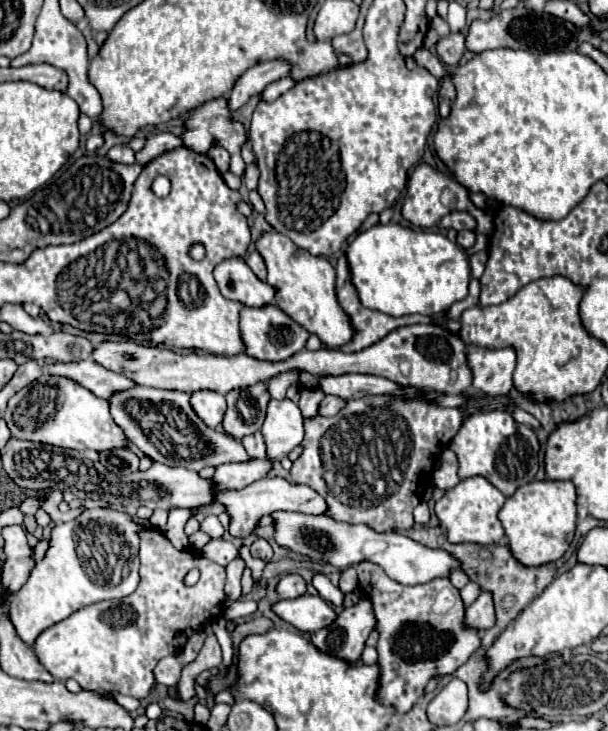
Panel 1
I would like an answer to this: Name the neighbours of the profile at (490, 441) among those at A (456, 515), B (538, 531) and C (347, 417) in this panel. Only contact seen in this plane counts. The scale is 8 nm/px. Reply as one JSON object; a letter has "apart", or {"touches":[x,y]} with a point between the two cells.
{"A":{"touches":[488,481]},"B":{"touches":[520,486]},"C":{"touches":[455,432]}}

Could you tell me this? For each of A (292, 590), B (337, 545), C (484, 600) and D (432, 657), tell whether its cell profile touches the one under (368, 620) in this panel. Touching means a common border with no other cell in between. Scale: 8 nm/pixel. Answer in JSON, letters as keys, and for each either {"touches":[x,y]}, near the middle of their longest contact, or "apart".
{"A":"apart","B":"apart","C":"apart","D":{"touches":[372,609]}}

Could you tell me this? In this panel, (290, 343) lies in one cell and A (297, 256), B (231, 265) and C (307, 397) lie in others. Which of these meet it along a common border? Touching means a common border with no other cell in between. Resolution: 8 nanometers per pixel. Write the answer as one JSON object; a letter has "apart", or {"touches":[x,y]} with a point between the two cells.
{"A":{"touches":[291,318]},"B":{"touches":[258,307]},"C":"apart"}

